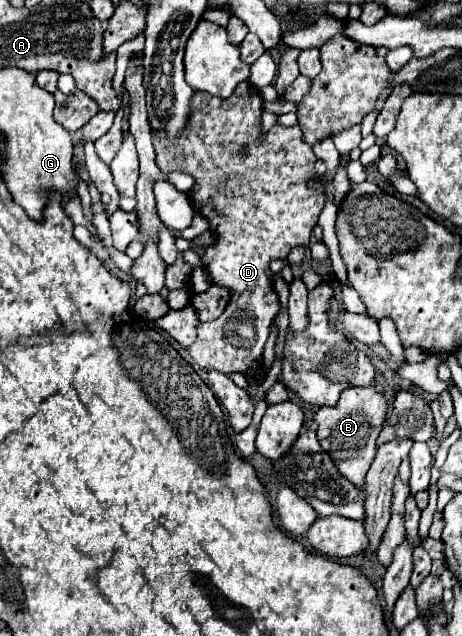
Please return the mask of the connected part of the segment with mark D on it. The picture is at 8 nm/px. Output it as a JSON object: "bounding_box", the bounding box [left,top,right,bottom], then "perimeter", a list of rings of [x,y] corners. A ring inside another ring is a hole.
{"bounding_box":[152,81,324,373],"perimeter":[[[242,81],[228,99],[194,91],[182,135],[168,137],[166,131],[152,131],[156,165],[160,167],[160,171],[166,175],[180,171],[194,177],[188,199],[192,209],[206,217],[206,221],[210,223],[212,241],[210,245],[192,245],[192,251],[200,255],[206,273],[212,277],[210,281],[214,285],[230,289],[230,299],[224,313],[210,323],[200,323],[198,339],[188,347],[190,357],[202,369],[216,369],[220,373],[244,373],[244,369],[248,369],[248,361],[254,361],[262,355],[270,325],[280,311],[278,293],[270,279],[270,261],[286,259],[290,249],[298,245],[308,247],[312,227],[316,225],[324,205],[324,197],[308,189],[306,185],[306,181],[316,175],[316,157],[312,147],[302,141],[300,127],[284,127],[276,123],[268,133],[262,133],[262,103],[264,101],[260,97],[260,91],[254,89],[248,81]]]}

